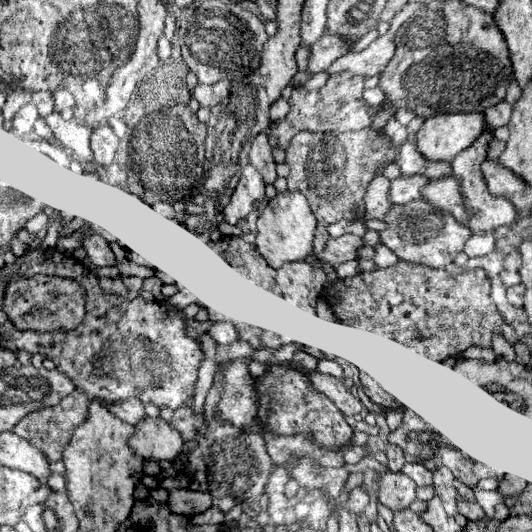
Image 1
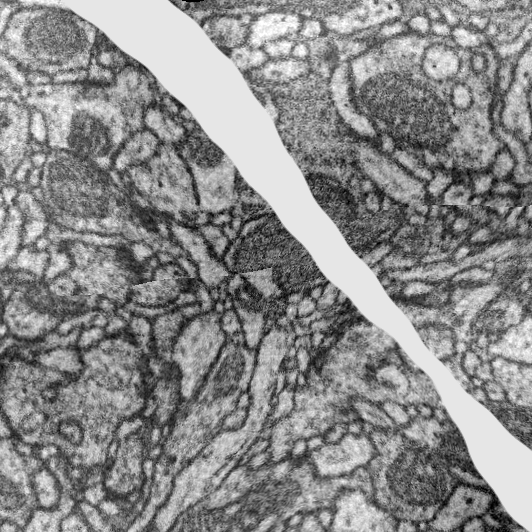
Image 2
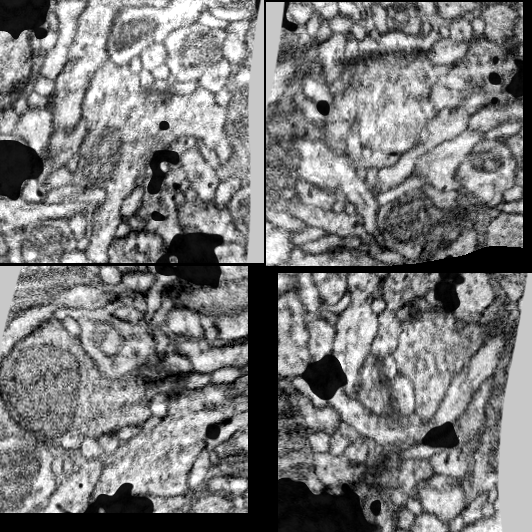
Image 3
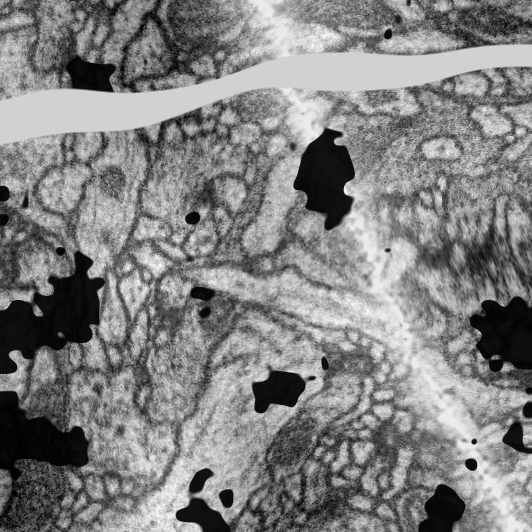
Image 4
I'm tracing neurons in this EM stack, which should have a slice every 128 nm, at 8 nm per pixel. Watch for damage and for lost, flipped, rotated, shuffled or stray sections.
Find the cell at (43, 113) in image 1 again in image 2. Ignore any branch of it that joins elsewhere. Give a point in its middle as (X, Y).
(410, 163)

